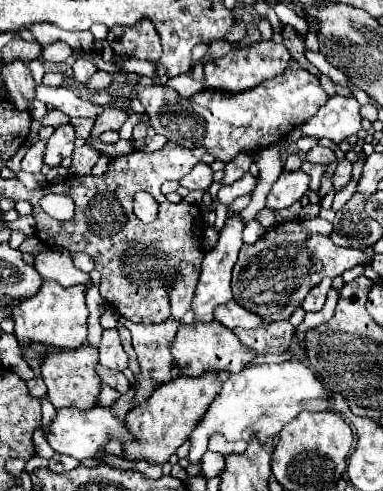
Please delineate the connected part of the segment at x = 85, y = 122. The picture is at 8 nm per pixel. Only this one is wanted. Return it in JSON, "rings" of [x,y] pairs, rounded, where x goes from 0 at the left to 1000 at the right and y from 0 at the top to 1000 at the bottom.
{"rings":[[[193,238],[193,242],[188,242],[188,255],[193,255],[193,263],[198,263],[198,279],[225,285],[225,279],[235,275],[240,251],[245,251],[245,242],[235,242],[235,238],[230,238],[230,242],[214,242],[214,238]]]}

